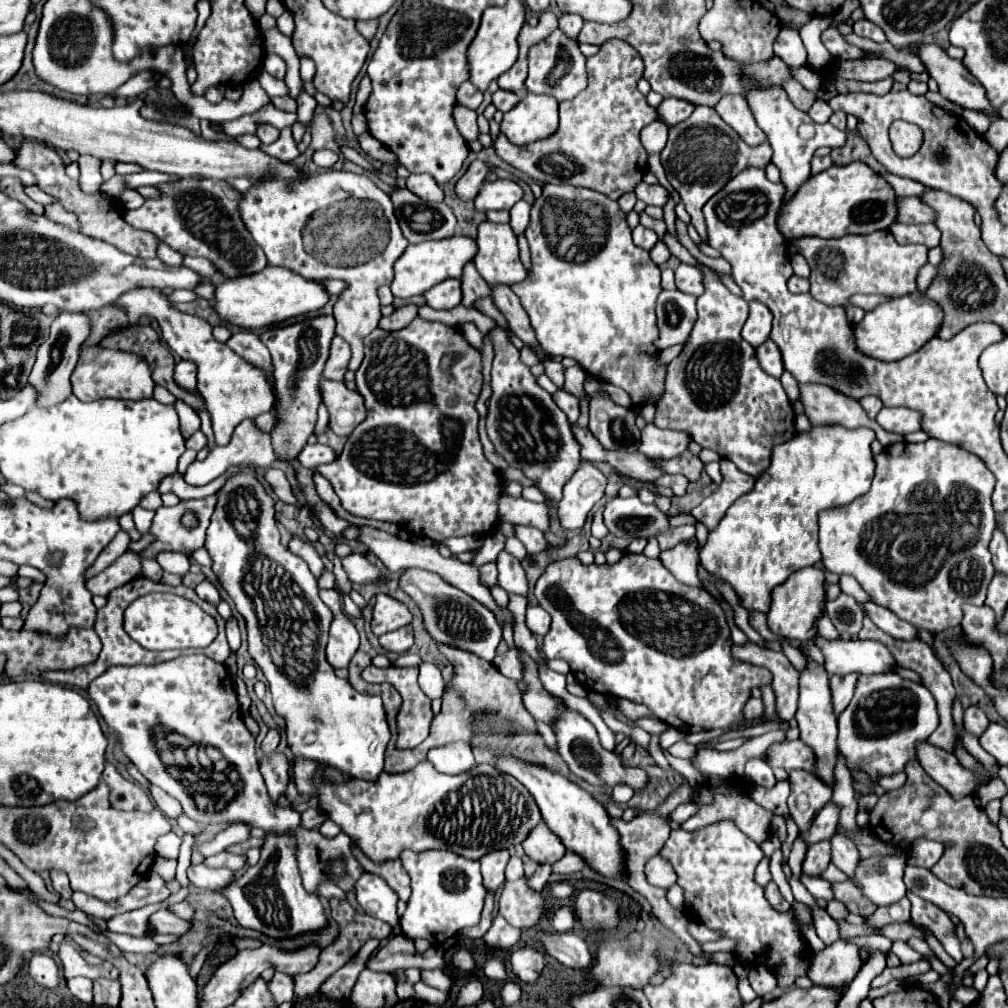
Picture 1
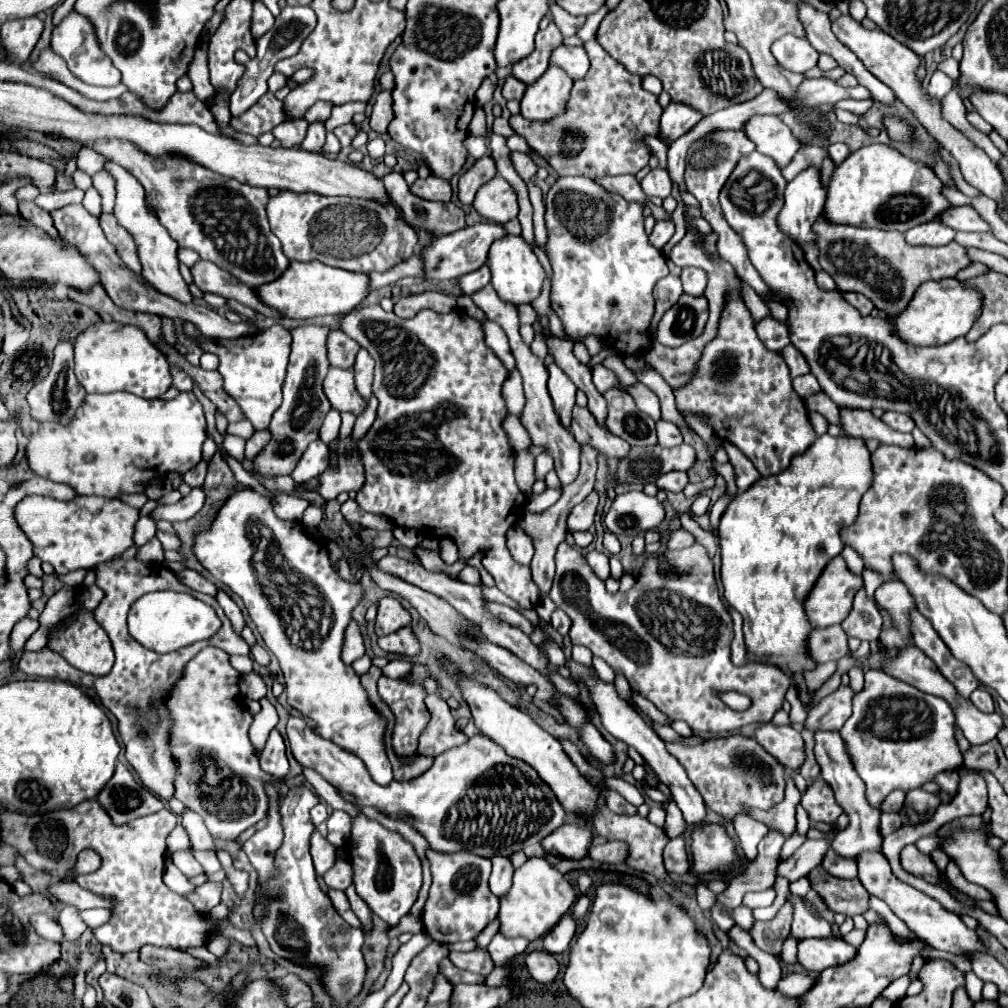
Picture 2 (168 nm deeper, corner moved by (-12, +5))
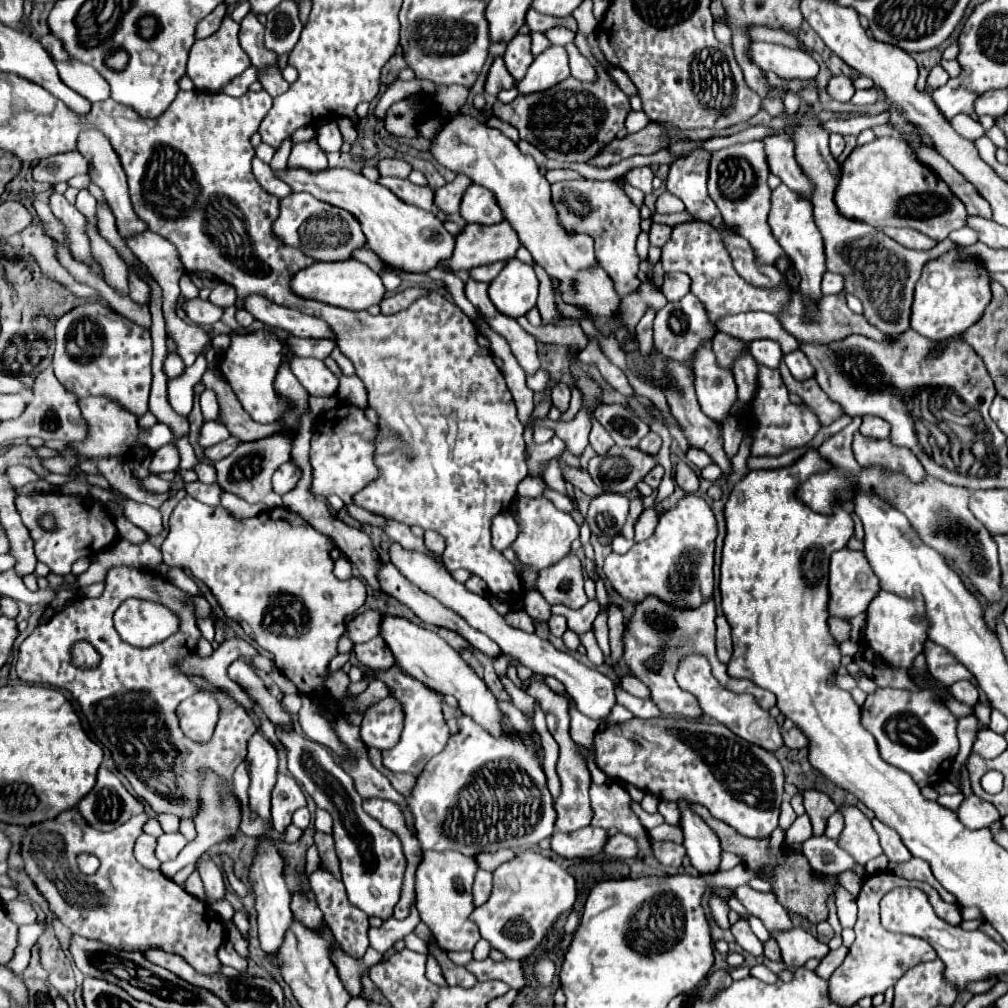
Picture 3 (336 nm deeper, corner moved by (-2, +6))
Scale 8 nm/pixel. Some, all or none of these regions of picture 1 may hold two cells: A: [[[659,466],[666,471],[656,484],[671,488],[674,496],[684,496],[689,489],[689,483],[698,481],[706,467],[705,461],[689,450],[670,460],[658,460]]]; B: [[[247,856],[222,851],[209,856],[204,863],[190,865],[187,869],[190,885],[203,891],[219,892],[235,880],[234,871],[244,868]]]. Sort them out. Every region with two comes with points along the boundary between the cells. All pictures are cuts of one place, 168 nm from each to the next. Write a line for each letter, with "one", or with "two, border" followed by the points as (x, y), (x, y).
A: two, border (666, 473), (679, 473), (689, 482)
B: two, border (203, 863), (210, 866), (228, 867), (233, 871)

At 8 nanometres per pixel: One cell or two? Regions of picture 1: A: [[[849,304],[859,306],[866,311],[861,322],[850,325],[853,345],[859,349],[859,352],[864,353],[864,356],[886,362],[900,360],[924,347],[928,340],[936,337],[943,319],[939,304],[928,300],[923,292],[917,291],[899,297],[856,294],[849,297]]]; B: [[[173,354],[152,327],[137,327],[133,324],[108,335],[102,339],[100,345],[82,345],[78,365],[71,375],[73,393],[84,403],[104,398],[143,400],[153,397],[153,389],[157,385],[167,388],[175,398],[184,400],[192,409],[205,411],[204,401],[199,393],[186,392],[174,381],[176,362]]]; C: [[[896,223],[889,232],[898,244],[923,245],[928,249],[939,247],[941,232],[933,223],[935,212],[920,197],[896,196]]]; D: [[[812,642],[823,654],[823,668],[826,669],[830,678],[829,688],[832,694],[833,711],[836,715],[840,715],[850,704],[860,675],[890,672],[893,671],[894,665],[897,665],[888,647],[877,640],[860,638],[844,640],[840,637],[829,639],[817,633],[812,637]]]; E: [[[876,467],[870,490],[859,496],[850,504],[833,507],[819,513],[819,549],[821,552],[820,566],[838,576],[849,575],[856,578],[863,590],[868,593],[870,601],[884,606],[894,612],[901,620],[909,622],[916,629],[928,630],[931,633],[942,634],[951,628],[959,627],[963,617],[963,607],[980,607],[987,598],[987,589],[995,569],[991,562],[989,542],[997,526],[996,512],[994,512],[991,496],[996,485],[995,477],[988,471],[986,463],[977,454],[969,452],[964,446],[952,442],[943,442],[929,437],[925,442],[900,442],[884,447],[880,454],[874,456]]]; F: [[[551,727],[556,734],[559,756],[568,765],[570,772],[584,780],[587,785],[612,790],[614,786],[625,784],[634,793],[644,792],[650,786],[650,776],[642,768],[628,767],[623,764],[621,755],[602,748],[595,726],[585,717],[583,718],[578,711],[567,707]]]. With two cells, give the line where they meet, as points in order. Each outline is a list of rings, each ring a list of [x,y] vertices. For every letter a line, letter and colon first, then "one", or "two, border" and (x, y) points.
A: two, border (891, 299), (883, 300), (866, 311)
B: two, border (100, 345), (140, 355), (150, 368), (151, 378), (155, 384)
C: two, border (896, 222), (910, 224), (932, 223)
D: two, border (829, 675), (844, 675), (852, 671), (859, 675)
E: one
F: one

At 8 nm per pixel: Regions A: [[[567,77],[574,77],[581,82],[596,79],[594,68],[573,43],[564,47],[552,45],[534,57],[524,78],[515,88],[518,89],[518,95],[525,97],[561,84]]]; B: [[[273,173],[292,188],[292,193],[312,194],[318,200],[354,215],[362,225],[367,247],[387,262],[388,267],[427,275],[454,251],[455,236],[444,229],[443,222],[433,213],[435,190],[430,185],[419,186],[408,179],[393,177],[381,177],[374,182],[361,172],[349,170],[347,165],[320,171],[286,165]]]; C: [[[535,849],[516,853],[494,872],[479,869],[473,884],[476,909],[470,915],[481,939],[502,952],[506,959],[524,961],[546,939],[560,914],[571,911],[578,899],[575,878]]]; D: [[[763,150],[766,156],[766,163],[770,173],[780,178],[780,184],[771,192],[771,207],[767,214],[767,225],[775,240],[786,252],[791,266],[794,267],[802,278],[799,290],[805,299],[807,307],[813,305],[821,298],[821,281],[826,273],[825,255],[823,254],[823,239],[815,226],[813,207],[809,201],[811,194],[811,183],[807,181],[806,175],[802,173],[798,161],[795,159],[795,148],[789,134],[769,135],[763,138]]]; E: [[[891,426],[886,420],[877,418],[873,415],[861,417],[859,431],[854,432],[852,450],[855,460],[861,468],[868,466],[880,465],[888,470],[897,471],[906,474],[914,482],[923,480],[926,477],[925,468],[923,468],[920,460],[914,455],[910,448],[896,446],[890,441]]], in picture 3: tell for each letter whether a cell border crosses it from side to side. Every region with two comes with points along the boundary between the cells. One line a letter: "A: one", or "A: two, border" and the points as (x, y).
A: two, border (564, 47), (568, 62), (571, 76)
B: two, border (376, 181), (387, 187), (404, 201), (432, 211)
C: two, border (493, 873), (491, 892), (486, 901), (477, 906)
D: two, border (782, 183), (795, 190), (808, 199)
E: two, border (859, 432), (877, 438), (888, 438)

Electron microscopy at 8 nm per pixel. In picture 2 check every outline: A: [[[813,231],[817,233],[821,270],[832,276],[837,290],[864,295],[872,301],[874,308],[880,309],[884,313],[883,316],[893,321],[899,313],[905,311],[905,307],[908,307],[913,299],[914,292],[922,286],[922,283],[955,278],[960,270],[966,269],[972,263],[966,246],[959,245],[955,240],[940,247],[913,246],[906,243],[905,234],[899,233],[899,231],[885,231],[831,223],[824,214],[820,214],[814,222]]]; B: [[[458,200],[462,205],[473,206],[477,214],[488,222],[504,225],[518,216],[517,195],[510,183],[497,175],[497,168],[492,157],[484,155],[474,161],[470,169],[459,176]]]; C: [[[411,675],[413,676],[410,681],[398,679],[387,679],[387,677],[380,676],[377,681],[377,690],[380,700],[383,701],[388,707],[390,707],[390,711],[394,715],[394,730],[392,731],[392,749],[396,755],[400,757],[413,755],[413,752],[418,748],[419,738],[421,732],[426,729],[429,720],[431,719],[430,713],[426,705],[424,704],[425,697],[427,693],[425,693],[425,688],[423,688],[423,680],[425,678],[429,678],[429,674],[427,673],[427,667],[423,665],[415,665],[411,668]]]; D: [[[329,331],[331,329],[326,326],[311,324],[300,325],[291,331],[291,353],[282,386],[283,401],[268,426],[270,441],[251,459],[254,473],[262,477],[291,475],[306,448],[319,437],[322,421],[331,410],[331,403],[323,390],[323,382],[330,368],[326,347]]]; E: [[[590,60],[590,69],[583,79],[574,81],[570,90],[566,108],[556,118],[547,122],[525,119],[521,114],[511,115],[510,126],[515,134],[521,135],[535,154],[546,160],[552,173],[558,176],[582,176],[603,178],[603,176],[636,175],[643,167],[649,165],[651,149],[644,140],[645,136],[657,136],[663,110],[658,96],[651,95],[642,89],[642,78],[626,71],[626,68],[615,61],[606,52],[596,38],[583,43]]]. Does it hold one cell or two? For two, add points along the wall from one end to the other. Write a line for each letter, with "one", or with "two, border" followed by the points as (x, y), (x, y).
A: one
B: two, border (496, 175), (490, 178), (475, 193), (471, 202), (472, 205)
C: one
D: one
E: one

